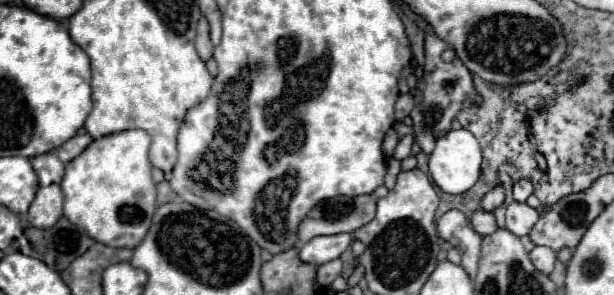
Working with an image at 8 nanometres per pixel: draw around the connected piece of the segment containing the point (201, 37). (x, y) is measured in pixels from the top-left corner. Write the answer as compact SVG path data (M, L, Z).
M205 17L199 19L199 25L197 25L197 39L195 39L195 45L197 45L197 53L203 61L207 61L211 55L213 55L213 43L209 39L209 23Z

